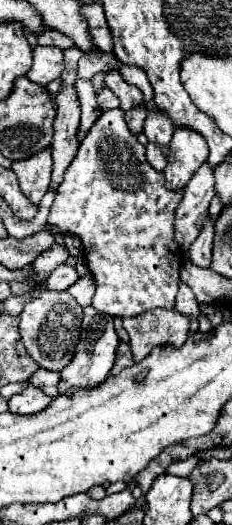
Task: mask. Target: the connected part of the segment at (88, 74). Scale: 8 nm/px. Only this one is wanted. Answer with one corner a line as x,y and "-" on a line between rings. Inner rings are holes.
96,49
96,53
90,51
90,53
80,57
80,61
78,61
78,77
92,79
100,71
118,69
118,67
120,67
120,63
112,53
104,53
104,51

